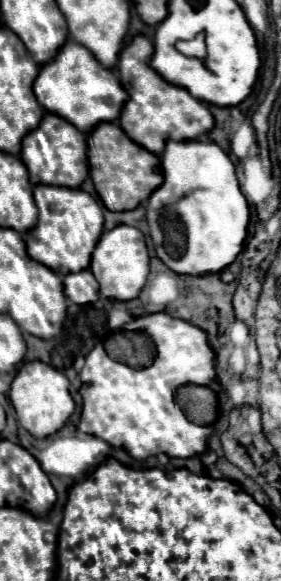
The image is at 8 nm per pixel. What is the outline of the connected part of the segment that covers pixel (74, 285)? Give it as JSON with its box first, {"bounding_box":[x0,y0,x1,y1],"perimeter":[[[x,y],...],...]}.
{"bounding_box":[63,270,99,304],"perimeter":[[[91,270],[71,272],[63,278],[63,292],[75,304],[91,304],[97,300],[99,284]]]}

